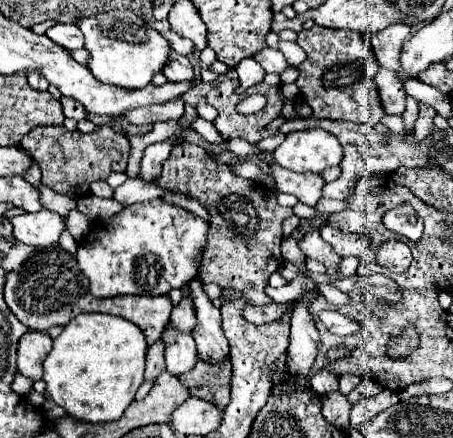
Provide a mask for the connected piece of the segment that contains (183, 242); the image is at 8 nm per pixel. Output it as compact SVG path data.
M161 199L143 201L125 207L121 213L109 219L97 219L91 231L81 241L77 251L77 263L85 277L89 279L91 295L95 297L119 297L119 295L167 295L171 289L181 289L189 283L197 271L205 251L209 223L193 213L169 205Z

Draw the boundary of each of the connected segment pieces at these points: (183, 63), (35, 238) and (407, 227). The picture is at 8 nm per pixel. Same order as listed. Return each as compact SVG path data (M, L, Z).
M177 53L171 55L171 61L165 65L163 75L167 77L167 81L173 81L173 83L181 83L181 81L193 83L197 79L191 61L183 55L177 55Z
M41 209L39 213L23 213L11 219L15 239L27 245L51 247L59 243L61 231L65 229L63 217L55 211Z
M409 205L395 207L383 215L383 223L387 229L391 229L393 233L399 233L399 235L421 235L421 231L423 231L421 219L417 219L417 223L411 223L409 213L411 213Z

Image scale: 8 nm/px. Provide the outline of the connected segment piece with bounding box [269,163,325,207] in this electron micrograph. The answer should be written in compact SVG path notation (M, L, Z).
M271 163L269 167L271 167L271 175L273 175L275 183L279 185L281 193L291 193L301 203L311 205L311 207L315 207L315 203L321 199L321 189L325 185L325 179L321 175L315 175L312 172L289 171L275 163Z

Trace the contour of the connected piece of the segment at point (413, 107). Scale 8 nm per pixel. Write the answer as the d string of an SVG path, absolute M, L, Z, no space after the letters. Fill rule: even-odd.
M407 95L407 107L403 111L403 119L405 119L407 133L413 131L413 123L415 123L417 117L419 117L419 103L417 103L417 99L413 99L411 95Z

